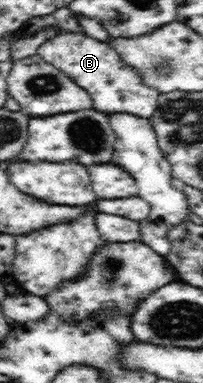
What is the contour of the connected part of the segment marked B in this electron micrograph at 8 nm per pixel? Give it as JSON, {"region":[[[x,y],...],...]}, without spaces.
{"region":[[[83,30],[78,32],[58,31],[46,39],[37,50],[37,55],[56,68],[64,71],[78,86],[88,91],[93,108],[103,113],[128,113],[140,118],[154,114],[158,106],[159,94],[156,89],[144,85],[140,71],[122,61],[116,49],[106,41],[96,40]]]}

